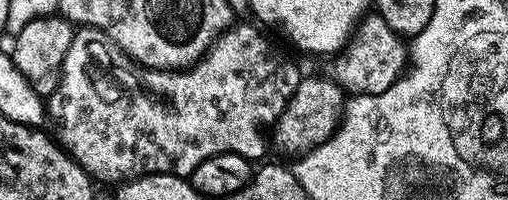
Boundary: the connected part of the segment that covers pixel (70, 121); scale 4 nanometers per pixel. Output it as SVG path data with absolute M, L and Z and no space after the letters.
M240 24L230 26L225 33L217 37L216 42L209 47L209 51L205 53L201 61L194 62L192 66L182 68L176 72L172 70L158 70L155 77L150 76L144 69L138 68L136 65L127 64L125 54L102 30L96 30L94 26L78 29L73 35L71 48L67 48L67 54L61 65L59 84L55 88L55 92L48 95L47 98L47 118L48 121L53 121L54 131L52 130L52 133L55 135L56 141L59 143L61 149L70 158L76 160L87 171L90 178L96 180L98 183L117 182L116 184L124 184L134 178L142 178L144 174L188 176L192 174L196 166L203 164L203 160L207 160L216 154L238 154L250 160L258 160L257 158L264 156L265 146L267 150L267 131L277 121L277 118L283 112L283 108L291 100L295 88L301 83L303 74L302 71L297 71L296 64L283 51L276 50L273 47L273 42L267 35L260 34L256 30L258 27L256 25L253 26L240 26Z

